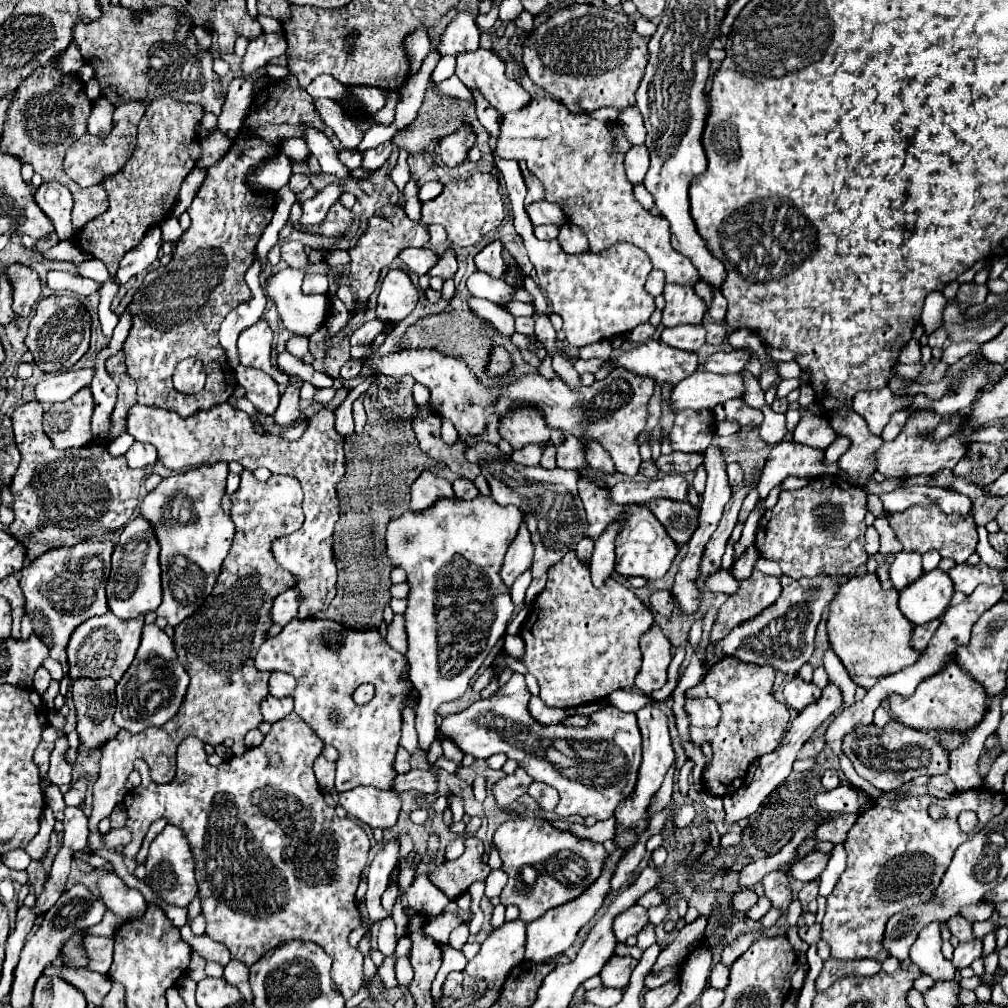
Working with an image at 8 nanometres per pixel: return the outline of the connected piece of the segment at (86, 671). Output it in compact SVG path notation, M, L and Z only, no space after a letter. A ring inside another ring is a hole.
M107 613L103 617L91 617L83 625L79 625L67 645L69 655L69 677L113 677L119 681L123 673L129 669L135 651L141 643L141 629L143 629L143 617L135 619L119 619L113 613Z

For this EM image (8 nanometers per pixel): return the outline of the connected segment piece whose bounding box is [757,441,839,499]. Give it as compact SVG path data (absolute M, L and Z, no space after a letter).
M779 443L773 447L765 467L761 471L761 479L757 491L761 499L779 485L785 477L817 477L817 475L835 475L839 471L839 463L825 463L825 449L815 449L801 443Z

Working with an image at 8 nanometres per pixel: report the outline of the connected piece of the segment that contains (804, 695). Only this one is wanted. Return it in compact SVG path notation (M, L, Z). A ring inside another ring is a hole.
M795 677L793 683L787 683L783 689L785 701L795 709L801 711L803 707L807 707L809 703L817 701L821 697L821 689L815 683L805 683L803 679Z

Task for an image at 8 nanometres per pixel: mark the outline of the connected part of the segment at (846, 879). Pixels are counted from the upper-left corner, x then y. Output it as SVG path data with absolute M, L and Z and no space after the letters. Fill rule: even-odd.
M981 787L981 789L955 793L951 799L935 799L931 795L895 797L895 799L881 797L879 801L875 801L875 805L871 809L865 809L863 813L859 813L857 823L853 825L853 829L849 831L847 841L845 841L847 869L841 875L839 883L835 885L833 893L827 897L827 913L823 917L821 941L825 941L829 945L833 959L843 959L843 961L875 959L875 961L883 961L883 959L889 957L889 953L881 947L881 939L883 939L887 919L891 915L907 909L909 905L915 905L919 901L927 901L931 897L931 893L937 889L943 873L947 871L955 849L973 835L973 831L963 833L959 829L957 815L965 809L975 811L977 817L979 817L979 823L977 823L975 831L979 831L991 817L1001 813L1001 809L1005 807L1005 799L1003 799L1001 793L987 791L985 787ZM931 805L939 805L939 807L947 809L945 819L939 819L939 821L931 819L929 811L927 811Z

